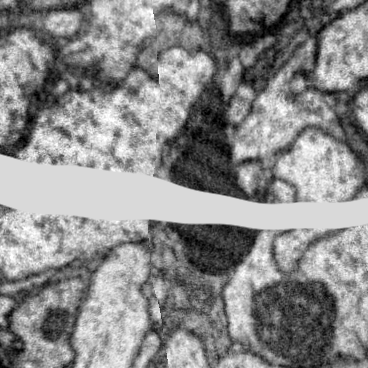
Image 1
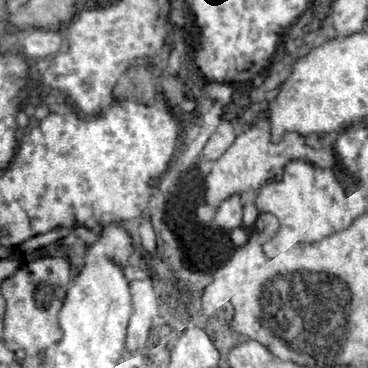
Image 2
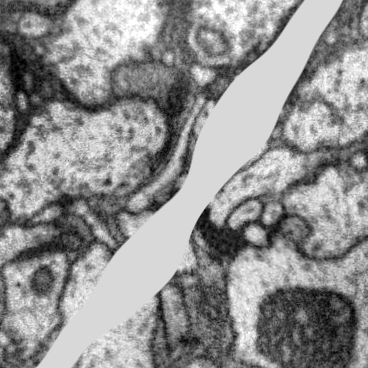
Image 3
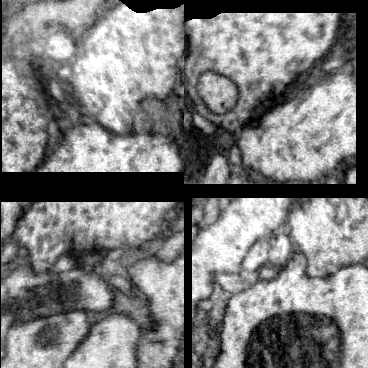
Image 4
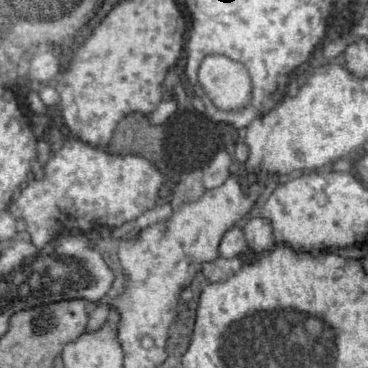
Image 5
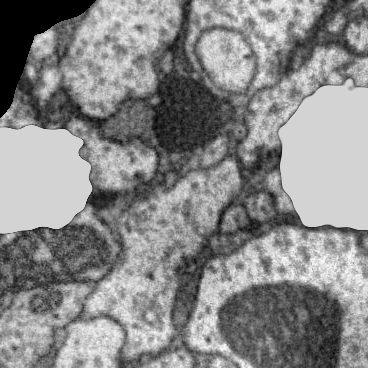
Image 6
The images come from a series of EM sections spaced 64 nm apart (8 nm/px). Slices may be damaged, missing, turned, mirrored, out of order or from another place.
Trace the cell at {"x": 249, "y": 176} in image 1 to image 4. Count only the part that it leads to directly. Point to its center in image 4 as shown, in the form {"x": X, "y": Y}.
{"x": 258, "y": 256}

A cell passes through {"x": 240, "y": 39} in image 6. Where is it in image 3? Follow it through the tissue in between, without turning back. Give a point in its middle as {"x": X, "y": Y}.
{"x": 209, "y": 38}

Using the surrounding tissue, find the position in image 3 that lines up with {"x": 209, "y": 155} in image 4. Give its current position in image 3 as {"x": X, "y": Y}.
{"x": 198, "y": 104}

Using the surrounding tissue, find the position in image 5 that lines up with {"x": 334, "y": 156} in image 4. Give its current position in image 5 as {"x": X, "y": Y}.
{"x": 342, "y": 143}

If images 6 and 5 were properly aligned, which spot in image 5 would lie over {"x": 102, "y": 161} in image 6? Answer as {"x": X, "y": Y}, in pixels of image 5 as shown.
{"x": 100, "y": 186}

